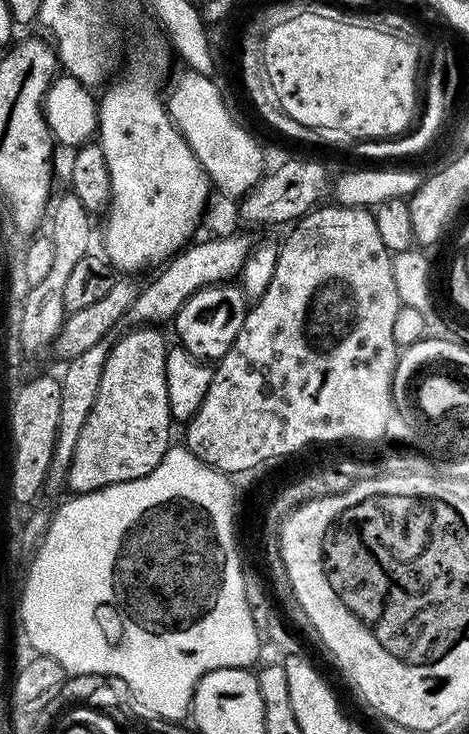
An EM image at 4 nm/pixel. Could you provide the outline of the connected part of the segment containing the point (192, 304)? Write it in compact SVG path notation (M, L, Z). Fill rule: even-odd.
M236 282L211 284L198 290L178 310L174 327L179 347L193 352L199 360L218 362L234 346L234 338L238 338L238 330L242 330L242 322L246 322L246 314L250 301L244 295L243 287Z

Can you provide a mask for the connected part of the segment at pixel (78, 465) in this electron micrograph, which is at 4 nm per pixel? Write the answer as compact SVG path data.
M145 326L127 333L124 341L113 343L106 366L102 370L102 382L98 386L98 398L82 434L78 434L78 446L74 446L74 458L70 462L67 487L73 493L97 492L106 486L130 482L150 474L162 462L172 440L174 421L170 414L170 402L166 398L166 358L169 341L164 341L161 329Z

